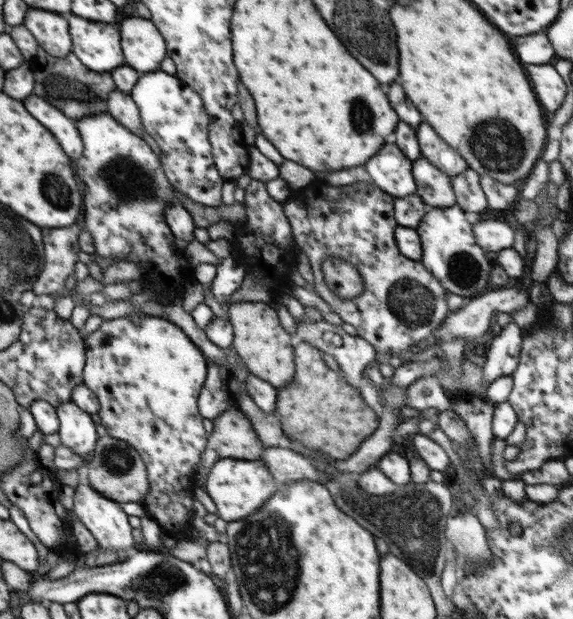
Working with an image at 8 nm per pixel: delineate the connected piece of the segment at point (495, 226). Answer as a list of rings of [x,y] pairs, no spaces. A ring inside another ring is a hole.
[[[480,220],[472,225],[478,245],[488,256],[506,248],[513,248],[515,230],[507,222],[499,220]]]

